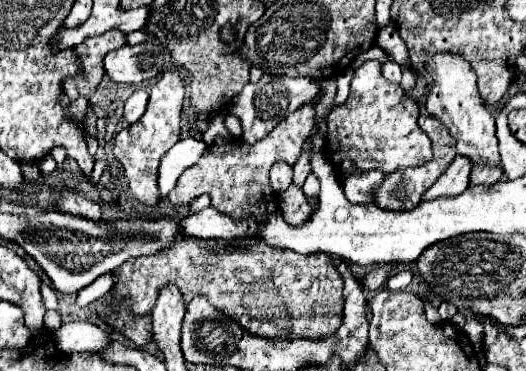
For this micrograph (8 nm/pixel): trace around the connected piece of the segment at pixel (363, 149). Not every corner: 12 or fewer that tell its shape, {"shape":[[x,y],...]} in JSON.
{"shape":[[355,70],[329,118],[325,156],[341,176],[395,172],[433,158],[419,102]]}

